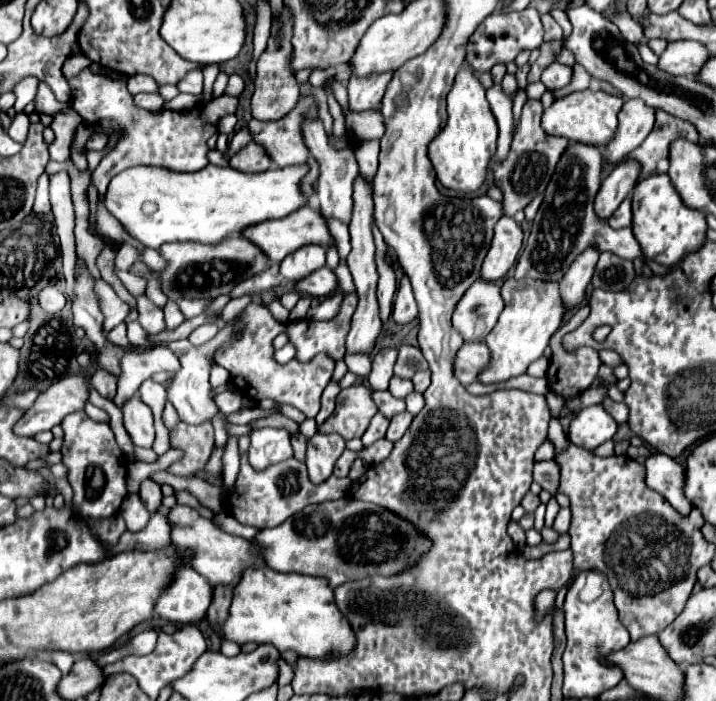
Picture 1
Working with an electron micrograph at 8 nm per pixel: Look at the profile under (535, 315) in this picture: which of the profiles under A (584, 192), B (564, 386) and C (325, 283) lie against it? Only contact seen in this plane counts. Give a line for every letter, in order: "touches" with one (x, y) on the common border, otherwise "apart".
A: touches (535, 279)
B: touches (553, 334)
C: apart

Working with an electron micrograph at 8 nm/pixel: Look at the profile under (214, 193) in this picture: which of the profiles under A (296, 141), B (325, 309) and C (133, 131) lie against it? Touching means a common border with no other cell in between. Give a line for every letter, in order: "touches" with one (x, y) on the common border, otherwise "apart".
A: touches (287, 166)
B: apart
C: touches (151, 165)

